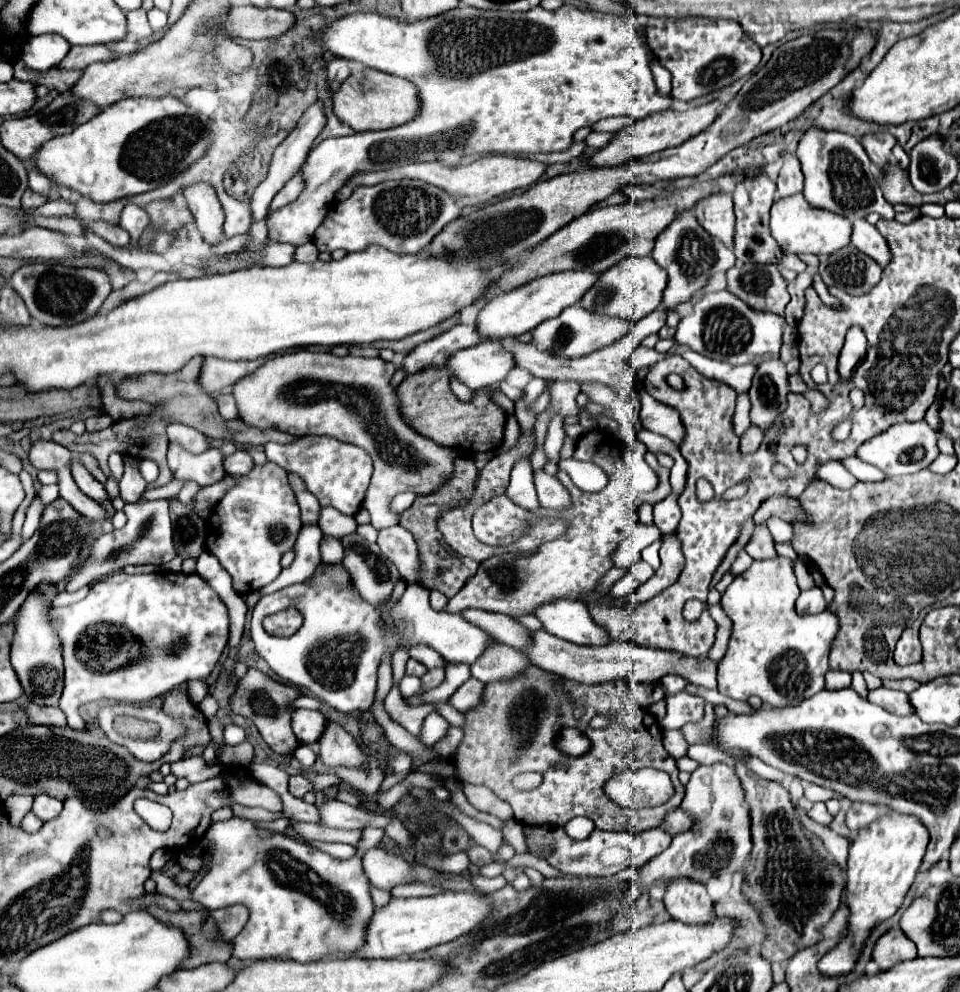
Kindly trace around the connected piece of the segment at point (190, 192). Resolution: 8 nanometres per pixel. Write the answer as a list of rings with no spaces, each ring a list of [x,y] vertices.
[[[194,183],[194,185],[184,187],[182,193],[188,201],[188,207],[196,219],[198,229],[202,231],[204,241],[210,245],[218,243],[218,239],[222,235],[224,213],[222,213],[214,187],[208,183]]]

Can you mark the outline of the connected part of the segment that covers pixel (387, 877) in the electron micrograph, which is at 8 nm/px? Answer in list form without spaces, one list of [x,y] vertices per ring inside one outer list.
[[[372,847],[364,853],[362,865],[364,865],[364,873],[370,879],[370,883],[376,885],[378,889],[386,889],[386,891],[400,885],[402,881],[430,883],[438,875],[438,871],[434,871],[434,869],[412,867],[404,859],[390,855],[390,853],[384,853],[378,847]]]

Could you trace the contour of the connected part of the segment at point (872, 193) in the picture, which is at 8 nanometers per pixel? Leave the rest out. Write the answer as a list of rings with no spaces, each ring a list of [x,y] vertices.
[[[810,127],[800,139],[796,155],[802,163],[802,173],[806,177],[804,197],[810,205],[830,209],[850,221],[864,219],[872,211],[880,213],[884,219],[894,219],[894,207],[882,197],[880,185],[874,177],[872,161],[856,137],[840,131]]]

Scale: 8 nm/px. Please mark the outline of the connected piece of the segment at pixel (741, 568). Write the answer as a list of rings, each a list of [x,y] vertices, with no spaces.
[[[742,551],[742,553],[738,555],[738,559],[736,559],[736,563],[732,565],[730,573],[732,573],[734,577],[738,577],[740,573],[744,573],[744,571],[746,571],[746,569],[752,565],[752,561],[754,561],[754,559],[752,559],[752,557],[750,557],[746,551]]]

